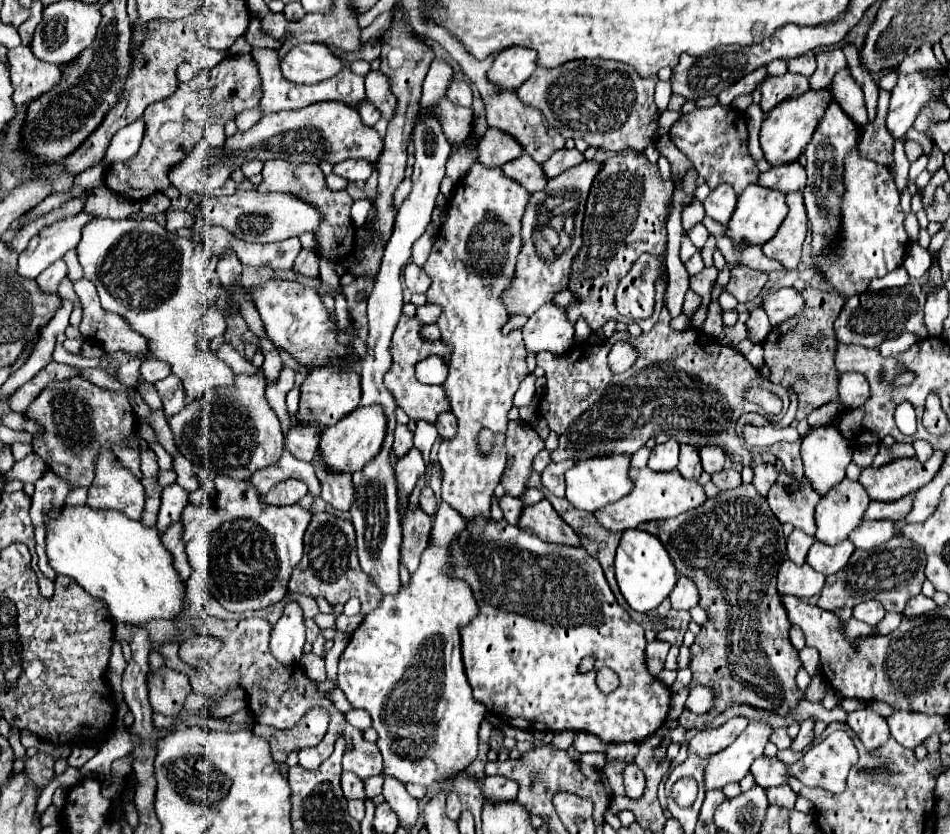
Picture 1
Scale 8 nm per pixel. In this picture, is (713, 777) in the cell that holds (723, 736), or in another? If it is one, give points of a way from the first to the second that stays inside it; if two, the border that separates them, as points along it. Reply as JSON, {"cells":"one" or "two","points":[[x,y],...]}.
{"cells":"two","points":[[708,759],[722,751],[722,749],[732,745],[749,723]]}

